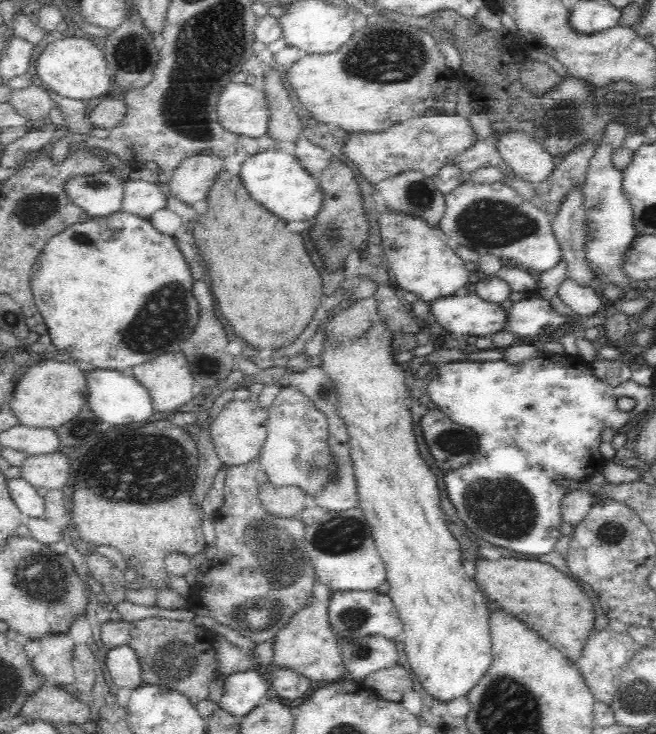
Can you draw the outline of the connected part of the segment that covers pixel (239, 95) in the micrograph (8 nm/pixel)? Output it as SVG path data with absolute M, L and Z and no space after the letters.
M257 82L227 84L218 100L217 113L222 126L232 133L252 138L269 133L270 105Z

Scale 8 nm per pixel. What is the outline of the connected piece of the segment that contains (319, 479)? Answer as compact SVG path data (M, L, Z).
M296 386L282 387L267 414L268 436L257 458L259 468L275 486L300 486L308 496L313 496L328 482L333 469L326 442L328 416Z

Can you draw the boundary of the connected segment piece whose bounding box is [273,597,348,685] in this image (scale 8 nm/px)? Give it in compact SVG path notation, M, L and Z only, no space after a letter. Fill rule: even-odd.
M313 597L309 606L298 612L297 616L294 616L294 621L276 634L273 660L278 665L297 670L318 685L320 682L341 682L348 677L348 672L331 628L327 609Z

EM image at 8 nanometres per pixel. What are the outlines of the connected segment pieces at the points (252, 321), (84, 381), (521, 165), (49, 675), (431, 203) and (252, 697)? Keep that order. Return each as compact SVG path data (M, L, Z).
M220 169L211 180L205 201L206 210L197 218L196 230L192 232L196 232L198 252L208 264L214 296L224 312L224 318L239 338L258 350L278 349L293 343L312 320L323 294L323 278L316 266L317 257L308 254L305 235L303 232L290 232L290 222L258 202L240 173L230 174L228 170Z
M40 361L16 382L8 399L7 406L14 410L23 425L55 428L75 420L89 406L89 374L82 362Z
M521 132L501 133L498 150L517 178L536 184L552 174L556 158Z
M50 633L40 636L40 650L33 657L34 667L53 684L73 683L73 658L76 642L68 633Z
M406 172L380 181L376 192L382 198L382 204L389 214L411 216L425 222L432 230L442 231L442 220L446 216L446 195L434 183L434 180L422 176L419 172Z
M255 667L229 674L225 678L219 706L235 717L244 718L254 708L258 708L260 700L268 692L269 685L264 673Z

